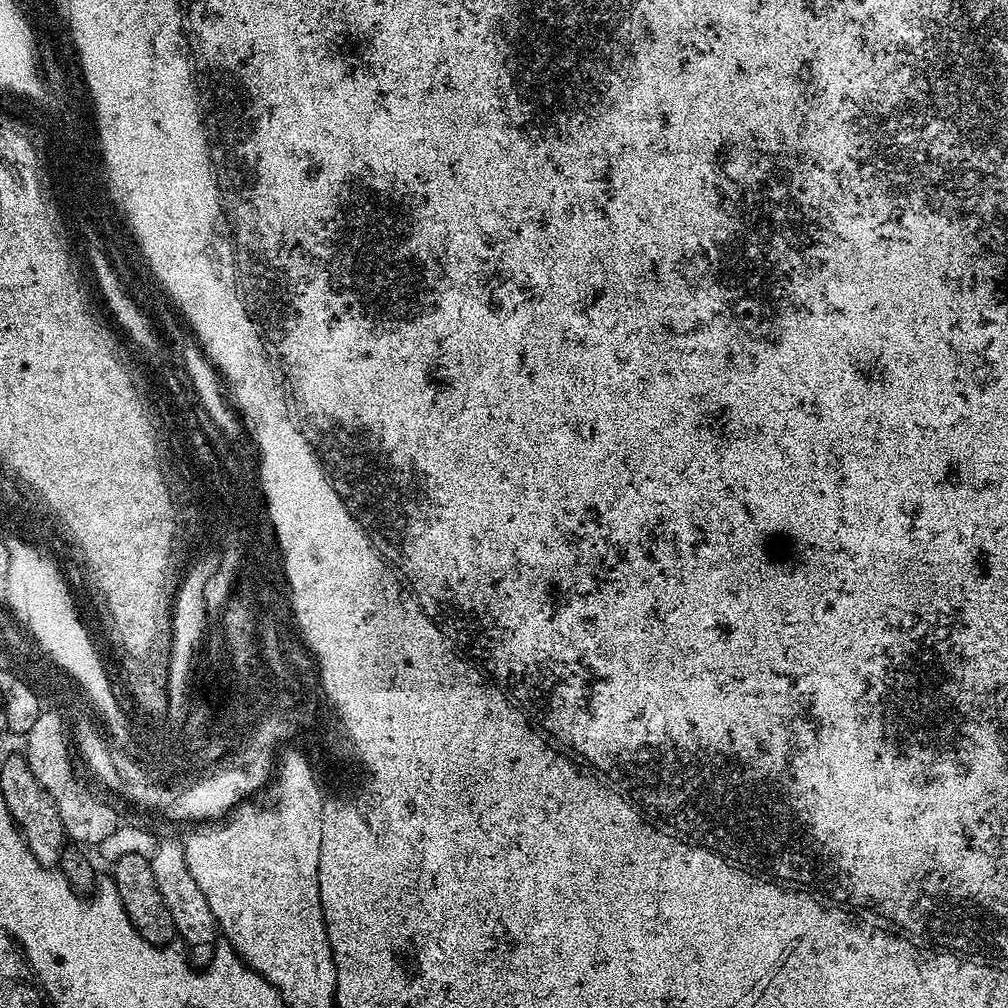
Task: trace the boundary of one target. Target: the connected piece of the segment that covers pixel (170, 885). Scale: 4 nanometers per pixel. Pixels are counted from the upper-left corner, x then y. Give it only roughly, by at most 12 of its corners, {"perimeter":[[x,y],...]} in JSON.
{"perimeter":[[183,843],[150,859],[158,894],[193,961],[211,960],[216,919],[186,870]]}

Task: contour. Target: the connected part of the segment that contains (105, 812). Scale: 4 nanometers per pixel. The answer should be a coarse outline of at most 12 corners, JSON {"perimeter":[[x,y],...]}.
{"perimeter":[[44,710],[22,755],[65,837],[99,846],[116,812],[76,777],[70,740]]}

